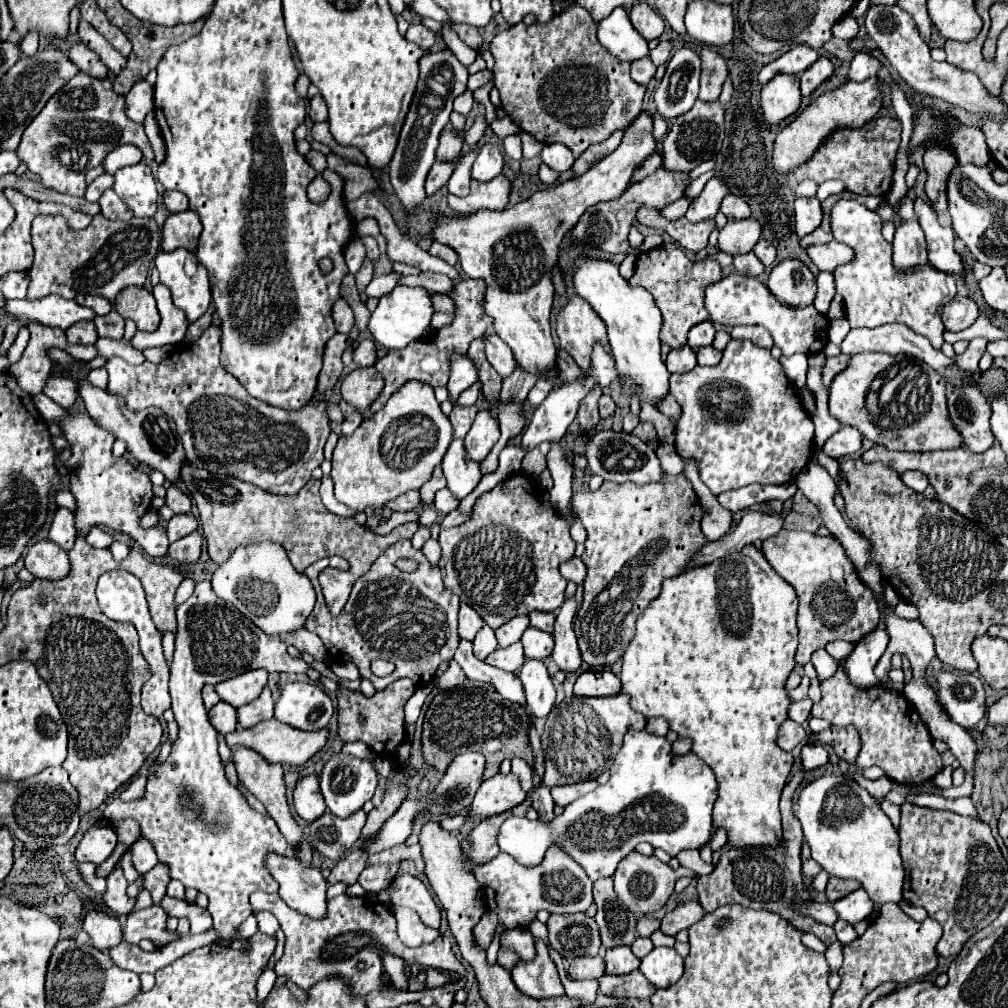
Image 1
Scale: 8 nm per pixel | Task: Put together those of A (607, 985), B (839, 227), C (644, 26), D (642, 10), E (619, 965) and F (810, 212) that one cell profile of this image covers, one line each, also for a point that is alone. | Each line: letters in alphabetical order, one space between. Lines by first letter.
A
B
C D
E
F

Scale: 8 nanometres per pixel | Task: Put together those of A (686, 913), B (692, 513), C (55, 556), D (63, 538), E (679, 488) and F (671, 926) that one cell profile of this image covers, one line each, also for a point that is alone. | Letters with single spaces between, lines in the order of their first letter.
A F
B E
C
D

